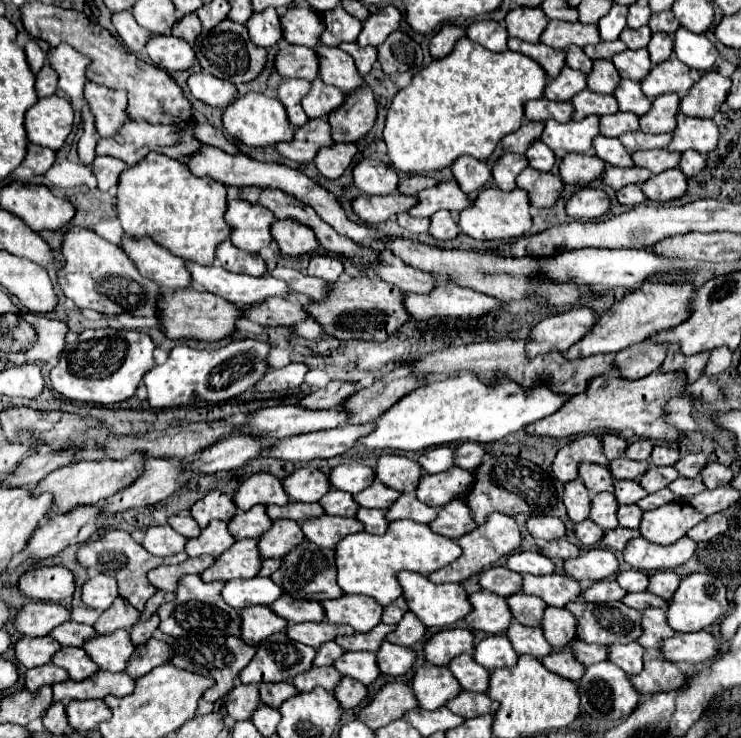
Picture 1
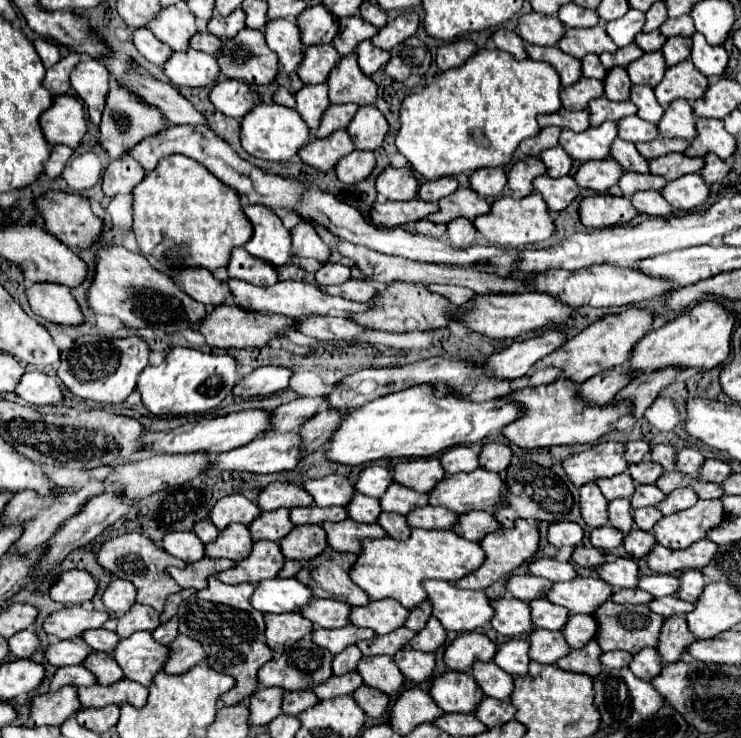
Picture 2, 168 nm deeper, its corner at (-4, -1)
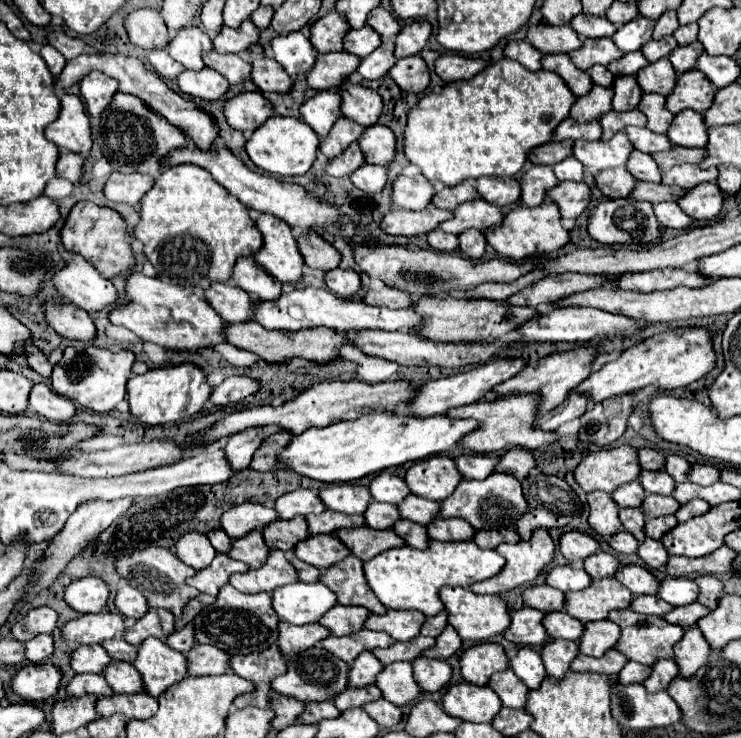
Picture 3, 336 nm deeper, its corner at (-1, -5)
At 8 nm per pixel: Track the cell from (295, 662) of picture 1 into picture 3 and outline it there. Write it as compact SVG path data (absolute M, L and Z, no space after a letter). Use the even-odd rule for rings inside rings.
M320 644L288 658L288 670L284 676L276 676L272 680L272 690L284 696L292 696L300 702L322 702L322 700L332 700L336 694L340 694L348 686L348 664L342 662L340 658L332 656L326 652Z

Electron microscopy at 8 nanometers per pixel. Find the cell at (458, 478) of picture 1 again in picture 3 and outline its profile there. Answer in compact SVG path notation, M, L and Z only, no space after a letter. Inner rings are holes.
M492 474L484 480L462 480L448 500L440 502L440 516L462 518L476 530L480 528L516 528L518 518L526 508L520 482L508 474Z

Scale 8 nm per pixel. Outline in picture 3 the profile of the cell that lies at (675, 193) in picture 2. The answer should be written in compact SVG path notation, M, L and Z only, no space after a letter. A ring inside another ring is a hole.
M714 182L698 184L696 188L686 190L684 196L680 196L678 204L690 218L712 220L722 208L722 192Z

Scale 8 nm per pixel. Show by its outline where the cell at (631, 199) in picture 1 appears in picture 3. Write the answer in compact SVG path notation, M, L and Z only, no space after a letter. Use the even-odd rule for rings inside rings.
M660 202L660 204L654 204L652 206L658 222L662 226L668 226L668 228L684 228L692 222L692 218L688 218L676 202Z

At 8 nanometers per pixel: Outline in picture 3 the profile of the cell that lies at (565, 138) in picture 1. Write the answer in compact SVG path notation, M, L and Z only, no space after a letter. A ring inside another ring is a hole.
M618 132L608 142L604 142L604 140L596 140L596 142L576 140L574 148L572 148L574 158L578 158L584 164L584 168L594 168L594 170L624 166L630 152L632 152L632 144L628 142L624 132Z

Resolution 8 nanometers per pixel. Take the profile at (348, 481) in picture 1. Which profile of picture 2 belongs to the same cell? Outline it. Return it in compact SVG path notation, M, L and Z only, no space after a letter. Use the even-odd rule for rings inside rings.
M369 466L359 474L359 480L355 482L357 492L365 496L379 498L385 494L385 490L393 484L393 474L385 466Z

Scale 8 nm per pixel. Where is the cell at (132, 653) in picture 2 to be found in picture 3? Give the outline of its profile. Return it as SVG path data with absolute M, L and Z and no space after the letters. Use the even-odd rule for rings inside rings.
M148 638L136 648L136 660L132 666L140 672L144 680L144 692L150 696L160 696L166 688L170 688L174 682L180 682L186 676L186 656L182 652L176 652L168 648L162 640L158 638Z

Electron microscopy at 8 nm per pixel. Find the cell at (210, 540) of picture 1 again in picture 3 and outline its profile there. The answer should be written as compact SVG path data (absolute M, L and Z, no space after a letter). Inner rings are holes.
M252 530L246 536L232 540L232 548L228 550L228 556L232 556L232 560L240 560L248 564L250 568L260 568L268 556L268 546L264 544L262 532Z

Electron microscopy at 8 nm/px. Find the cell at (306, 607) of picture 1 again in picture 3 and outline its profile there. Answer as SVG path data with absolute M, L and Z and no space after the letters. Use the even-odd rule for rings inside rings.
M336 604L336 608L330 608L322 618L320 624L330 630L330 634L336 636L348 636L362 628L364 620L368 618L368 610L362 606L342 606Z

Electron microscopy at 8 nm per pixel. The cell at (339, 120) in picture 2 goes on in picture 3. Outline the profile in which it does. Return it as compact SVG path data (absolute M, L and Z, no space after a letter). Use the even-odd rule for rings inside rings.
M340 116L340 120L336 120L336 124L332 126L332 132L326 136L326 140L320 142L320 150L328 158L334 158L340 152L344 152L352 142L356 142L362 132L364 132L364 128L360 128L360 124L356 124L354 120L348 120L346 116Z

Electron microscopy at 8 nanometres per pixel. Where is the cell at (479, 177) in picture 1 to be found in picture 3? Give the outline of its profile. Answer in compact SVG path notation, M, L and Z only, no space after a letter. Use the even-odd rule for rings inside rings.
M482 176L480 180L476 180L476 190L480 198L500 208L514 204L520 198L520 184L516 178L510 178L510 176L504 176L504 178Z

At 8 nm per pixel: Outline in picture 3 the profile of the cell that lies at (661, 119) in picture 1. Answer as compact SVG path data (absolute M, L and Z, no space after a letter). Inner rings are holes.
M684 110L678 112L668 128L668 138L672 144L676 146L694 146L694 148L702 148L708 142L708 134L706 134L706 124L702 120L702 114L692 112L692 110Z

